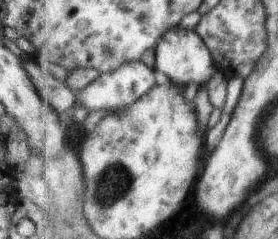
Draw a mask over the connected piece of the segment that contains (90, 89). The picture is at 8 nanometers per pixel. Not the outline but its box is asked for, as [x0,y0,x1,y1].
[76,59,157,110]

